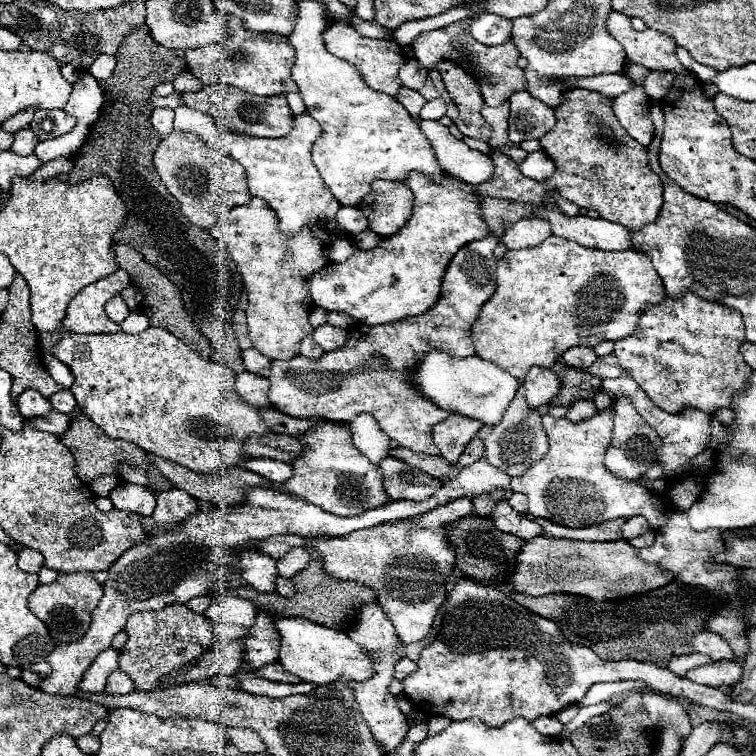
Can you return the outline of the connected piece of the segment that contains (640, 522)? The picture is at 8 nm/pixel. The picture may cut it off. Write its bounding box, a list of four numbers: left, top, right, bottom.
[623,516,651,540]

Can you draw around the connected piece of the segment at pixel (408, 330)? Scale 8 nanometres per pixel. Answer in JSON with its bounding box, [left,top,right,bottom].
[269,236,495,454]

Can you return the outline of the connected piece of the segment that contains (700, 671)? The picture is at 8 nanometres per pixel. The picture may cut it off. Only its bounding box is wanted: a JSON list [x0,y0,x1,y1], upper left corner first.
[685,660,743,686]

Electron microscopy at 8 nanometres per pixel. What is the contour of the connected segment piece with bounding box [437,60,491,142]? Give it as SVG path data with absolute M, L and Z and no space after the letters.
M445 60L445 62L439 62L437 70L441 72L446 90L459 110L457 128L461 130L463 136L471 136L487 142L491 136L491 126L485 124L480 113L484 101L479 85L467 72L451 74L453 66L455 66L453 62Z

